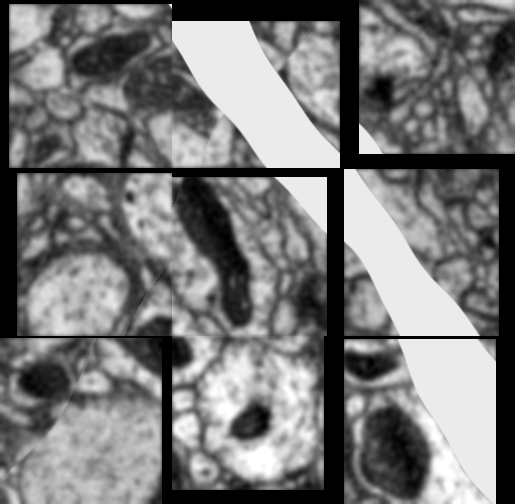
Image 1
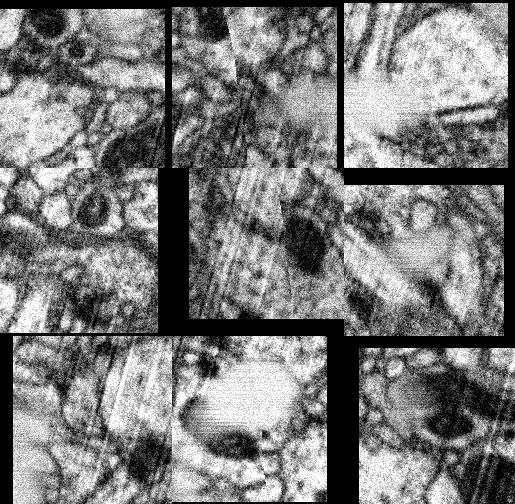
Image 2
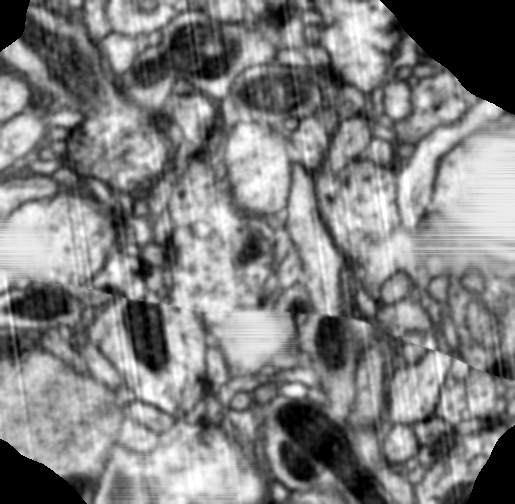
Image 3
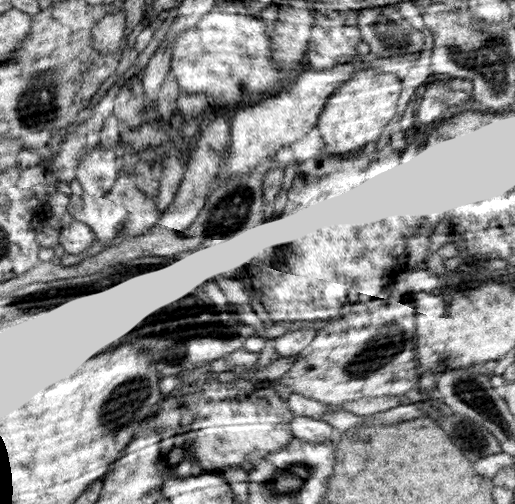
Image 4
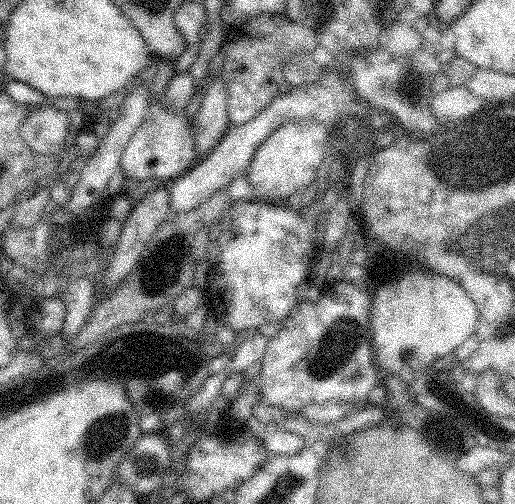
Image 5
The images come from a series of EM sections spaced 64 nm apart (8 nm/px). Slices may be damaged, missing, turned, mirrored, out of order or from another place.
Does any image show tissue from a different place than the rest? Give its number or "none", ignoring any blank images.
none

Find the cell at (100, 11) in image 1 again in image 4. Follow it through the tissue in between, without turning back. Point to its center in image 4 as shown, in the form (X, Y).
(489, 9)

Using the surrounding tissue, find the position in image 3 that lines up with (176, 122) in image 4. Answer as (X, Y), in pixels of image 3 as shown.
(375, 301)

